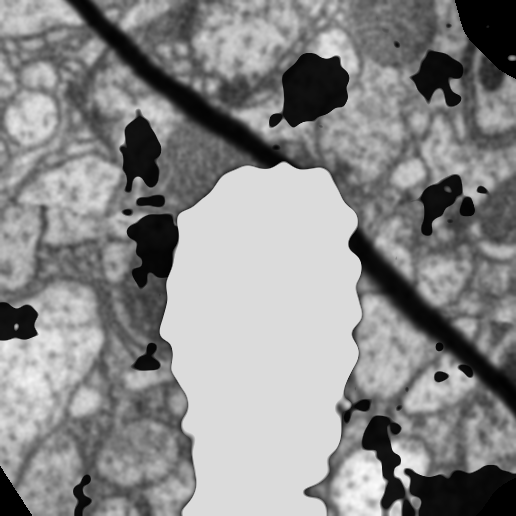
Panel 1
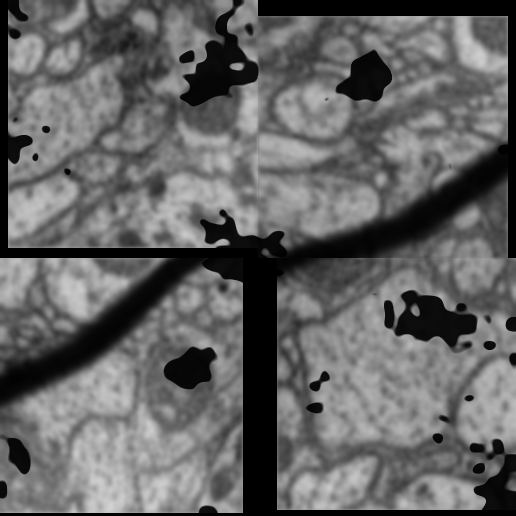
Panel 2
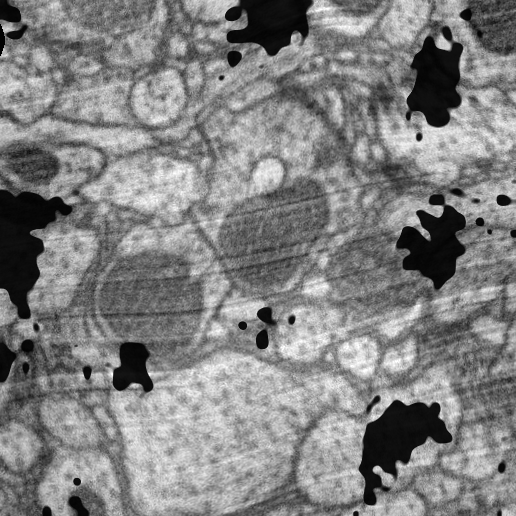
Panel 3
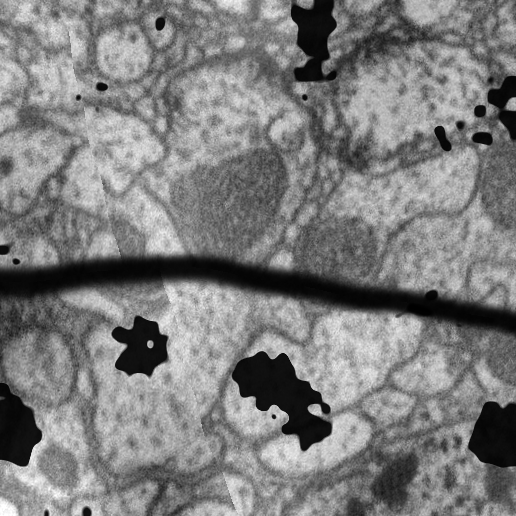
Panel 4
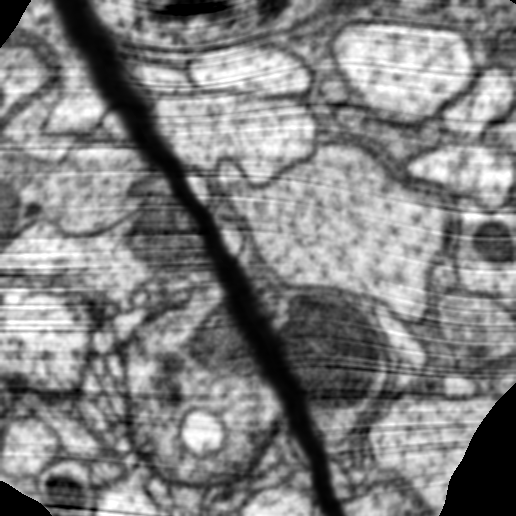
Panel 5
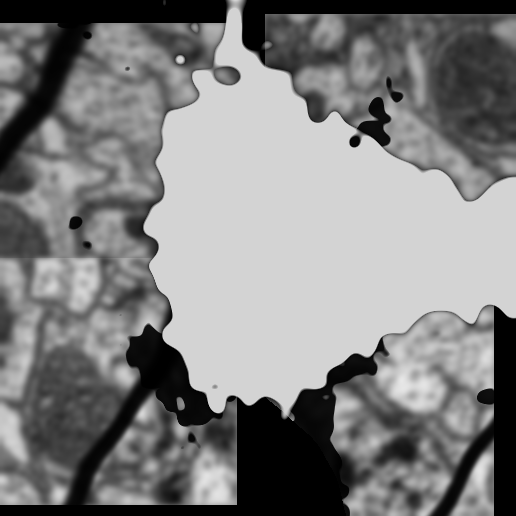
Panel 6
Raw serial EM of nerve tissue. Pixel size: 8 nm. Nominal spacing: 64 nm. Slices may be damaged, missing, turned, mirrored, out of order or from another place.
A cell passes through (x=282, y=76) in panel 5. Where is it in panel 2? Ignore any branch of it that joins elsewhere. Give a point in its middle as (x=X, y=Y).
(x=24, y=210)

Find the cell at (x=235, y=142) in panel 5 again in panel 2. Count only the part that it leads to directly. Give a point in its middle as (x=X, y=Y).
(x=60, y=120)

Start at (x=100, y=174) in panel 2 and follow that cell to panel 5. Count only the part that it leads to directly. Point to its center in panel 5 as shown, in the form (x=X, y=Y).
(x=160, y=77)

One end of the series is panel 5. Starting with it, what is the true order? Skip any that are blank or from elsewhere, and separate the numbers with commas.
5, 1, 4, 6, 3, 2

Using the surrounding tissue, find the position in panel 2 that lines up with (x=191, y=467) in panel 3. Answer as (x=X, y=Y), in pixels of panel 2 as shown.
(x=365, y=389)

